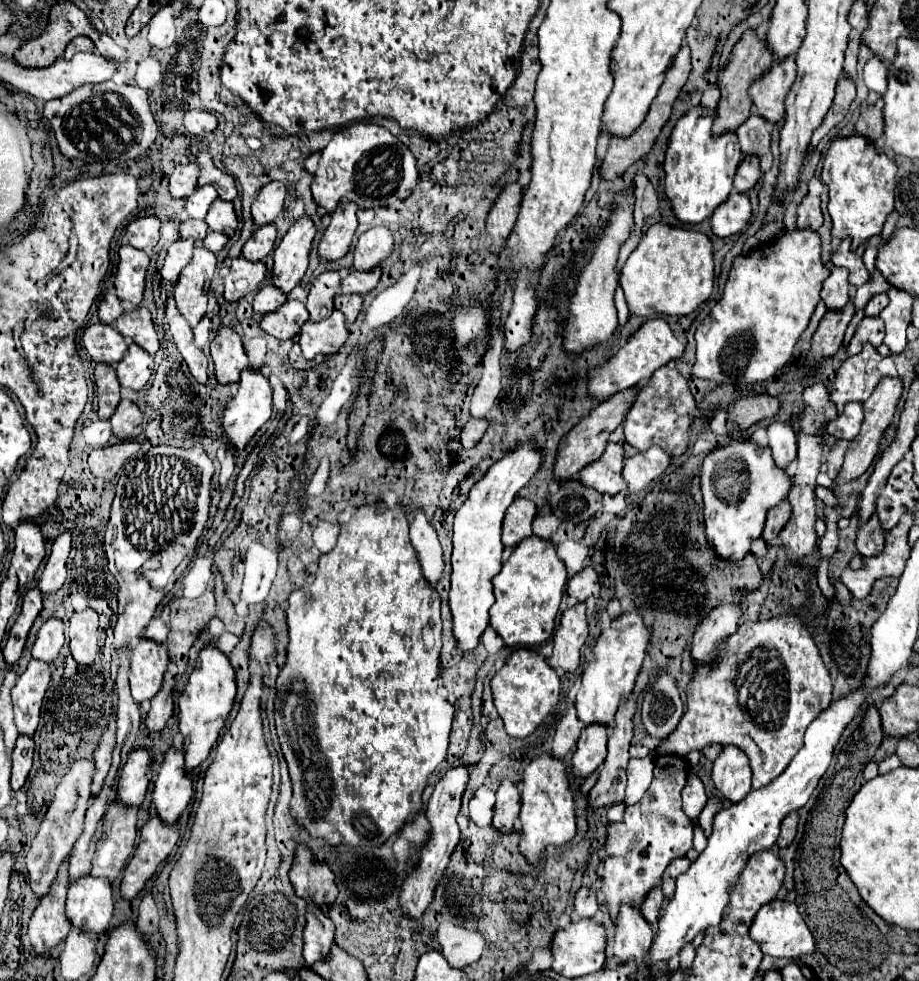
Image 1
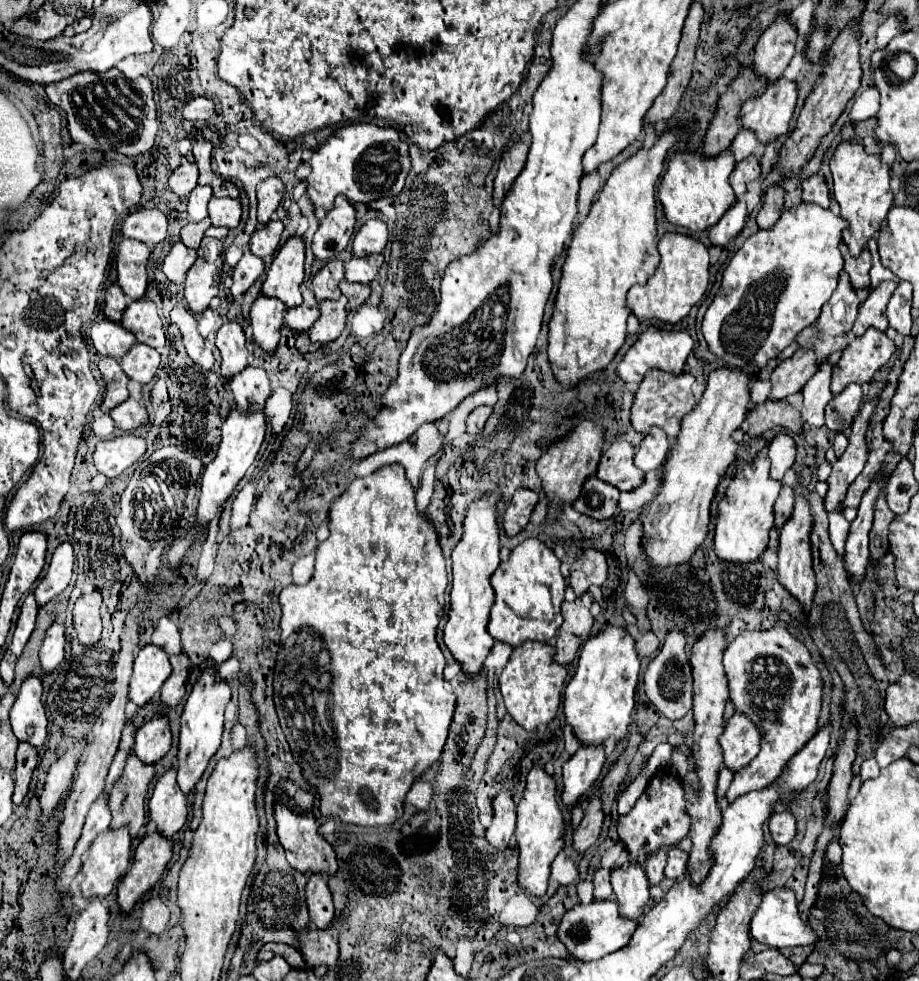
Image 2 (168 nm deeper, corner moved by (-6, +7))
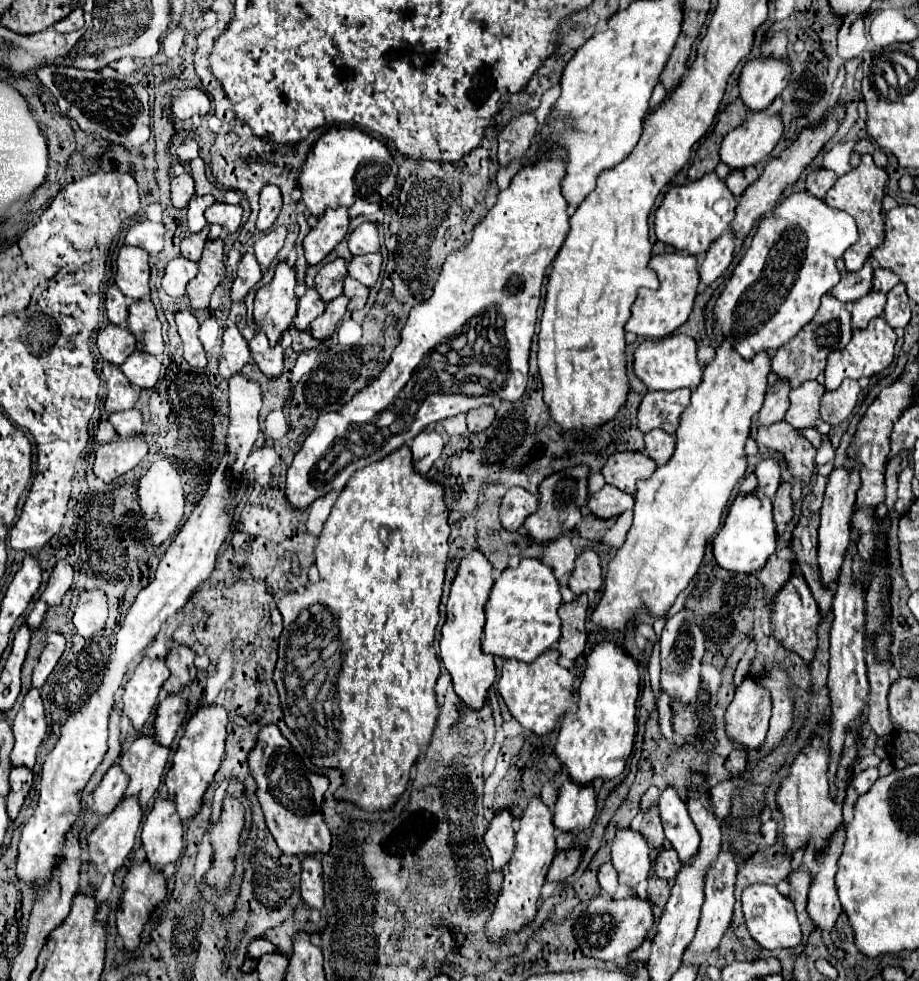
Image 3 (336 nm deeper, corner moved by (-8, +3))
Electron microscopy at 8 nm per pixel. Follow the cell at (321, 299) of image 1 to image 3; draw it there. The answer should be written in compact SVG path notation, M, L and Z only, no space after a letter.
M336 258L334 262L326 264L318 274L316 274L316 292L324 302L334 300L336 296L342 294L342 284L346 278L346 260Z

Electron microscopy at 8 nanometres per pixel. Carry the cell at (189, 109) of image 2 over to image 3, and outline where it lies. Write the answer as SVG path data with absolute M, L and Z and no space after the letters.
M196 88L176 92L172 100L172 112L180 120L192 118L192 116L206 116L210 112L210 100L202 90L196 90Z

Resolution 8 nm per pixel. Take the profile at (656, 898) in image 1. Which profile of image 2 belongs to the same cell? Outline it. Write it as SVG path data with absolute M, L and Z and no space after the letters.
M656 850L654 854L648 854L646 856L646 862L644 862L644 870L648 874L648 880L650 884L658 884L662 878L664 878L664 866L666 866L666 850Z

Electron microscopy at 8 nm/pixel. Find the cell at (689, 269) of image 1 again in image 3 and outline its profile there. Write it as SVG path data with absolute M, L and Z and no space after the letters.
M682 252L656 254L650 260L650 268L658 274L660 288L656 292L652 290L638 292L638 298L632 306L632 316L626 322L626 332L634 332L644 338L664 338L688 320L694 300L698 296L700 274L698 274L696 258L690 254L682 254Z

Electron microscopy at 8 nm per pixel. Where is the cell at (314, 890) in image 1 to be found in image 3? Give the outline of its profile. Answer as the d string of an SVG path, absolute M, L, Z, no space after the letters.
M276 724L264 726L252 754L248 756L252 776L258 784L256 796L266 816L266 824L276 844L286 856L314 856L330 850L330 830L322 818L324 792L328 790L328 778L314 774L298 758L290 742L280 734Z

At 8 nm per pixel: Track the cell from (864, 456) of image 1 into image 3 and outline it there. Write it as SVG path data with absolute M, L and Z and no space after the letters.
M848 466L834 468L828 476L826 484L826 494L824 494L824 504L822 504L822 520L820 520L820 530L818 530L818 566L822 572L824 584L832 584L838 580L838 572L842 566L842 558L848 550L850 536L852 536L852 514L854 514L854 504L856 504L856 492L860 486L860 476Z

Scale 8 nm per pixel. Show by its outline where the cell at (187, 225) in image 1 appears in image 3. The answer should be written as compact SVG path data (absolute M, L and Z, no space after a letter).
M206 226L204 230L200 230L200 232L196 232L196 234L188 234L188 236L182 240L180 252L182 252L184 258L194 260L194 262L200 260L202 248L204 248L204 242L206 242L206 236L208 236L208 230L210 230L210 226Z

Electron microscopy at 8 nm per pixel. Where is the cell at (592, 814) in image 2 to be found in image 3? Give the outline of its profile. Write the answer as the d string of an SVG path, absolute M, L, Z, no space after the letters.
M570 846L568 850L558 852L550 870L548 870L546 880L556 880L556 882L568 880L576 872L576 868L580 864L580 858L582 858L582 848L578 848L578 846Z

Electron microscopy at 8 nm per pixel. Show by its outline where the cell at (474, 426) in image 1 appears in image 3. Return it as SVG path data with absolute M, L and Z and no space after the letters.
M480 406L476 410L468 412L468 430L480 432L486 430L494 420L494 408L492 406Z

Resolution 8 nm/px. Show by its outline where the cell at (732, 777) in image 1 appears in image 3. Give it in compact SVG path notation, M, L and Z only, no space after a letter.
M746 676L744 684L736 690L732 704L726 710L726 734L742 750L760 746L768 732L770 702L768 690Z

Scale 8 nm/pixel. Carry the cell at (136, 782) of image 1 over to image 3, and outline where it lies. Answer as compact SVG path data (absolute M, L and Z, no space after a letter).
M172 694L166 696L156 710L156 720L154 720L154 740L160 746L170 748L182 720L186 716L186 700L182 694Z

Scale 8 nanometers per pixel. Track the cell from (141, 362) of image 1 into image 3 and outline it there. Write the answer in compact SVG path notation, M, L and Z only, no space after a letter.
M132 352L132 356L120 366L132 386L138 388L152 388L160 378L160 360L148 352Z

